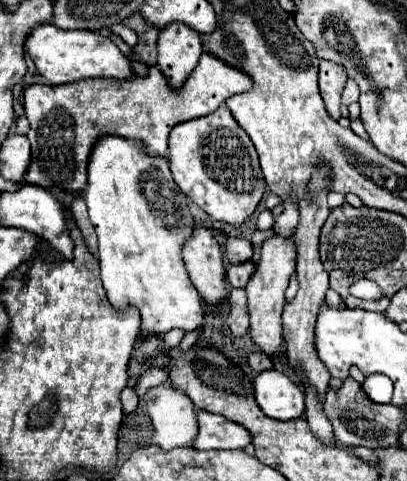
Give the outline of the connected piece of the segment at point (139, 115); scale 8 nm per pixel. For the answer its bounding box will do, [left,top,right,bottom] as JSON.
[24,53,252,193]

